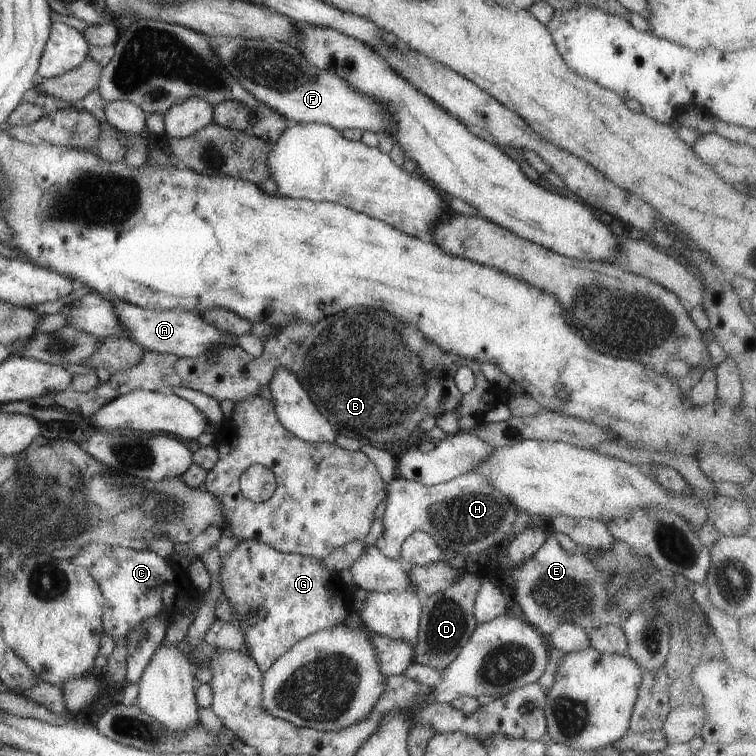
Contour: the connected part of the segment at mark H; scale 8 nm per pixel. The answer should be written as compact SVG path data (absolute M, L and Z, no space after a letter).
M475 471L436 485L424 485L396 476L387 484L387 497L382 517L384 534L375 546L383 556L396 561L401 558L402 544L415 531L429 533L441 549L472 556L516 536L513 526L519 511L513 501L497 490L487 477Z

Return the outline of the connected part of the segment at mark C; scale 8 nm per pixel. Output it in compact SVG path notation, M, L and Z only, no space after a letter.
M94 541L91 544L84 546L76 556L69 560L71 564L78 567L86 568L90 575L96 580L99 585L102 596L105 598L103 606L103 633L114 640L114 651L107 657L108 663L100 673L100 678L104 682L103 691L97 696L94 702L96 710L104 708L106 705L114 704L112 702L114 691L118 684L122 684L127 676L127 661L129 656L128 636L130 632L137 625L143 624L152 618L166 617L168 618L168 624L173 621L176 614L181 614L186 608L197 610L197 597L202 596L204 593L198 591L189 580L188 567L179 566L174 561L169 561L168 558L162 558L149 550L137 552L127 546L120 545L104 545L97 544Z

